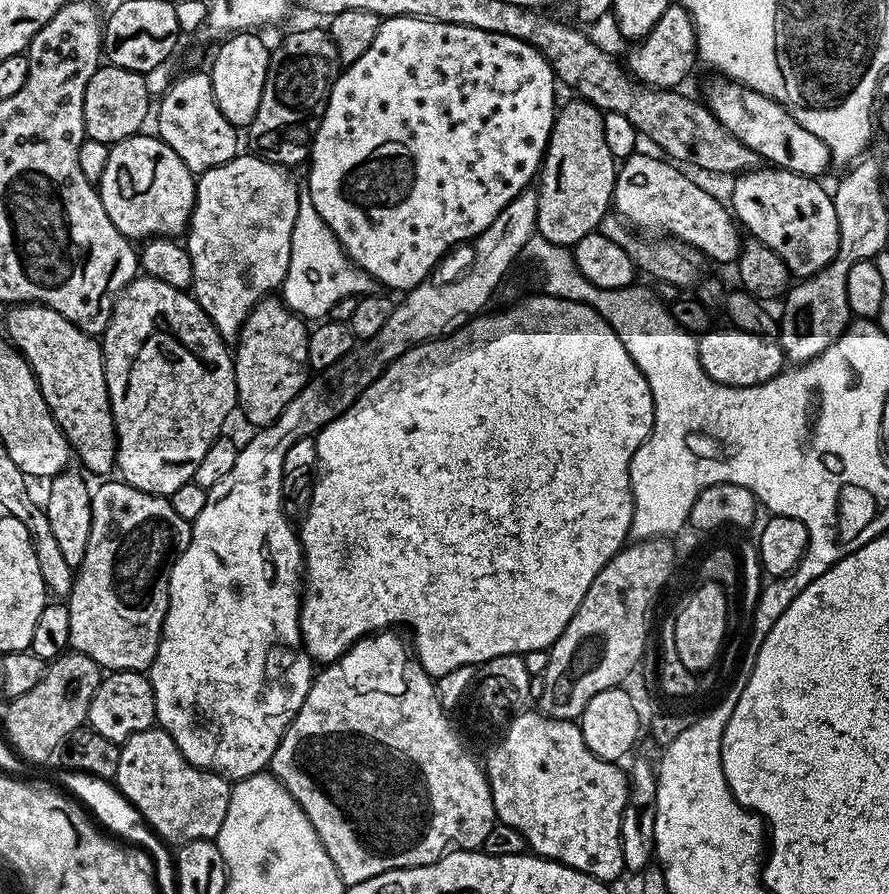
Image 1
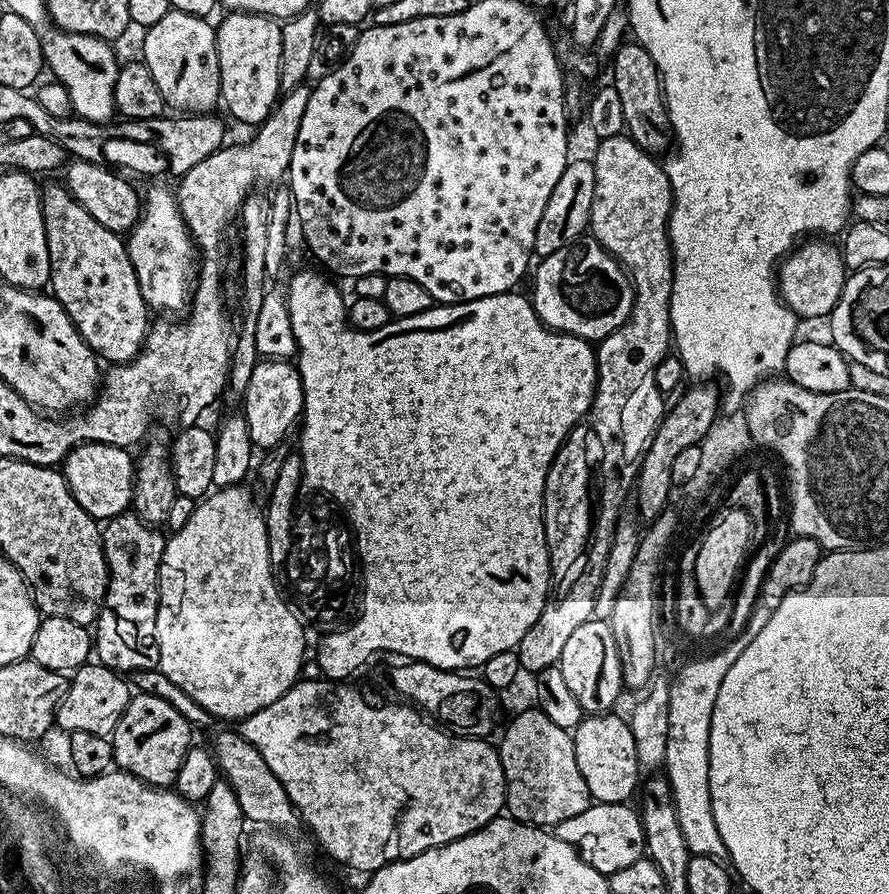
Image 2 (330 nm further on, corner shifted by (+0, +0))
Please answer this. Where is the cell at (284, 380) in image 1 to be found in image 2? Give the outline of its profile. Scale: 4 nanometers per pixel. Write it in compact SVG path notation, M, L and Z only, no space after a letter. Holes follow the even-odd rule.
M261 359L260 364L252 368L248 376L248 385L244 388L244 408L242 415L246 418L246 426L250 430L250 438L257 449L267 450L286 440L287 432L297 427L304 410L304 387L300 381L300 370L295 363L287 360Z

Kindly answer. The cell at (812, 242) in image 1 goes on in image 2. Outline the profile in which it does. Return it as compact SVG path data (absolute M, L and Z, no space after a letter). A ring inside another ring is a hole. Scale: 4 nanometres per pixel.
M812 238L793 247L778 265L780 298L797 318L804 319L805 316L808 320L816 320L819 316L831 317L834 306L840 300L845 279L844 257L839 247L824 238Z

